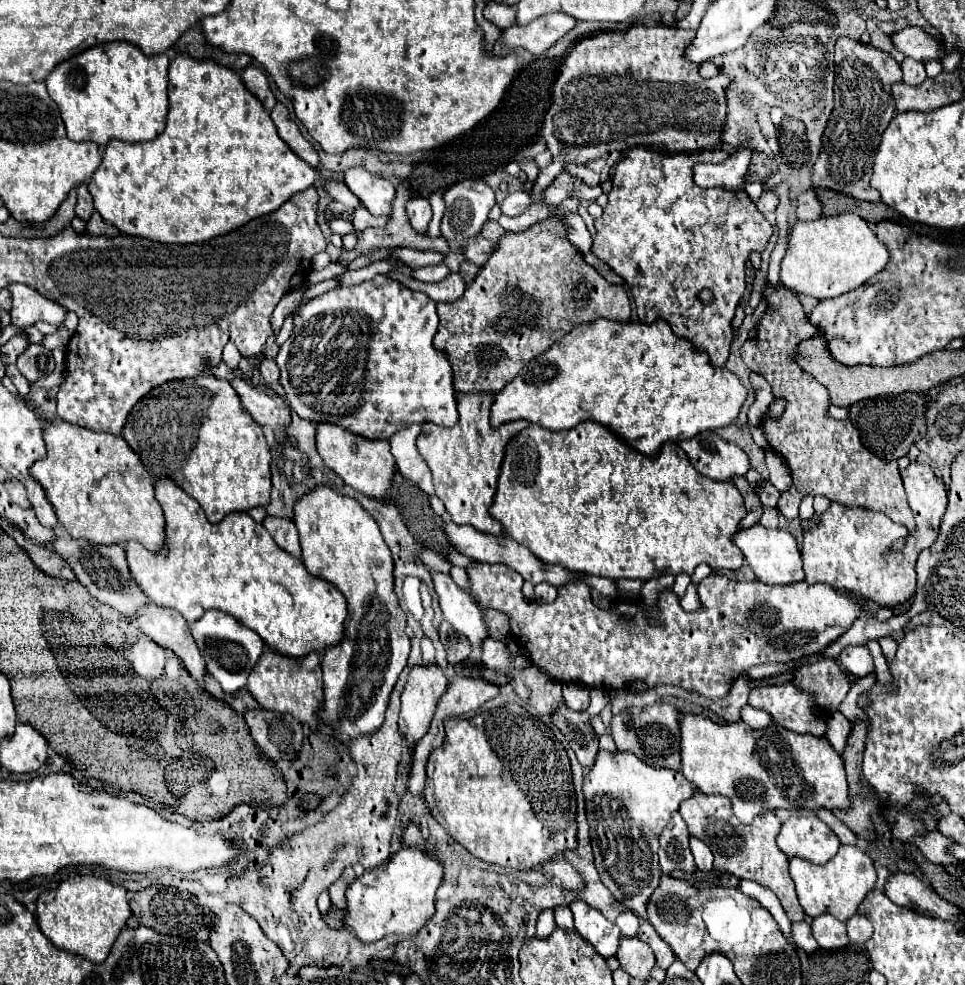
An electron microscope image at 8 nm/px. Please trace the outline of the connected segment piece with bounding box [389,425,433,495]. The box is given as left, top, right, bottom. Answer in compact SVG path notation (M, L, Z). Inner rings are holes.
M407 425L405 429L397 431L391 439L391 453L397 461L399 473L415 483L419 489L423 489L427 495L433 495L433 481L431 481L431 471L425 465L425 459L421 459L417 451L417 437L421 435L421 425Z

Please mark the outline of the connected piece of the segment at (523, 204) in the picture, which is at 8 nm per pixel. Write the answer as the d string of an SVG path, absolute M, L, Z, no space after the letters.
M517 191L513 195L507 195L499 205L501 205L503 215L517 217L529 207L529 191Z

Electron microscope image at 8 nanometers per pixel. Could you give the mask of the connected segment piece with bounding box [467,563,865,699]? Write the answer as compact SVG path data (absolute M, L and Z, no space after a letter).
M475 563L467 569L467 573L471 589L479 597L479 607L483 611L497 609L509 615L513 639L529 653L533 665L561 683L581 681L589 687L605 691L627 689L633 679L643 679L647 687L677 685L687 691L697 691L709 699L719 699L729 691L731 683L741 675L741 671L761 663L789 663L805 655L819 653L837 641L837 637L841 637L861 613L865 613L859 599L825 583L817 583L813 587L805 581L795 585L765 585L761 581L731 581L725 575L711 573L699 583L697 593L701 609L693 613L681 609L679 597L675 597L671 589L659 595L659 603L651 611L647 611L641 601L617 601L609 611L603 611L591 603L589 587L583 581L577 585L567 585L559 591L559 597L553 603L541 605L535 601L525 601L521 593L523 577L505 565Z

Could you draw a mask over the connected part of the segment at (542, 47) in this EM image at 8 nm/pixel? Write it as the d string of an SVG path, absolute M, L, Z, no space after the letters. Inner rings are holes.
M549 13L525 27L513 25L505 29L499 37L499 43L507 49L523 47L535 57L543 55L551 45L555 45L567 31L575 27L575 19L565 13Z

